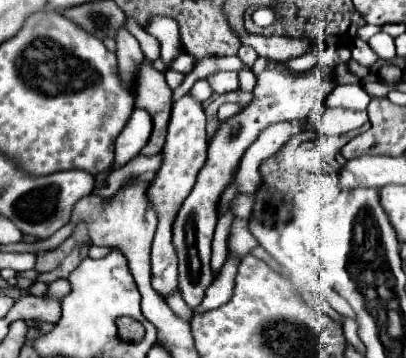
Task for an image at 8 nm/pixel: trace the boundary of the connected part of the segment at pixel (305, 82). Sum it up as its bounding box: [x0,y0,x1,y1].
[172,58,336,308]

